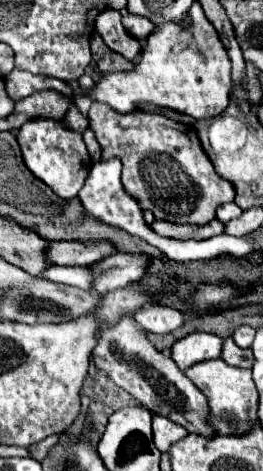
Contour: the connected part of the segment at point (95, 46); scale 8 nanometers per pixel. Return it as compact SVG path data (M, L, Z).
M97 32L91 36L91 52L95 56L97 68L101 72L119 72L119 70L131 70L135 64L125 60L121 54L107 48L107 44L97 36Z

